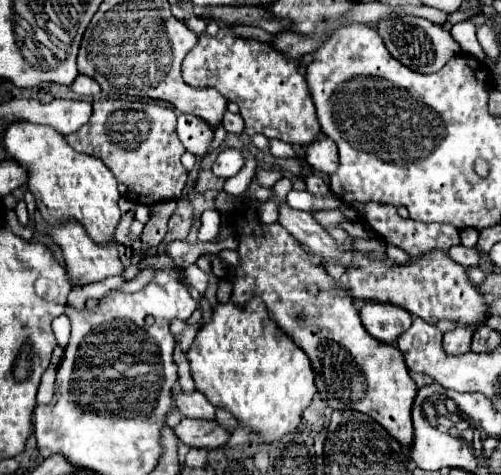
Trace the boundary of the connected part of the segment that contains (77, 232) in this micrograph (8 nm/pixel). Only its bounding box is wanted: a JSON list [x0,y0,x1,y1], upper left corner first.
[48,221,124,287]

